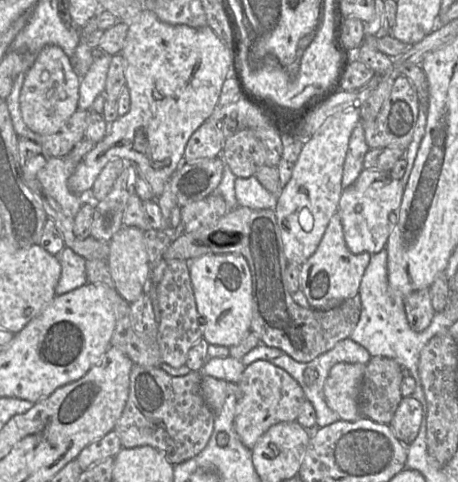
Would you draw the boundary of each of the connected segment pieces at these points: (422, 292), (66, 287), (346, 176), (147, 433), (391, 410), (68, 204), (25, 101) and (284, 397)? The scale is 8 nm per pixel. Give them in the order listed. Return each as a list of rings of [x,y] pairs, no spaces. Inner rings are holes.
[[[430,287],[411,292],[405,297],[404,303],[410,327],[416,332],[425,330],[436,314],[431,302]]]
[[[68,247],[57,255],[61,265],[61,275],[55,288],[56,296],[75,290],[87,282],[86,260]]]
[[[361,122],[353,129],[343,165],[342,188],[351,186],[359,177],[363,168],[363,161],[370,148],[366,144],[364,129]]]
[[[133,365],[130,372],[129,394],[114,430],[124,448],[151,446],[161,451],[173,465],[185,462],[200,453],[207,445],[214,428],[214,413],[207,405],[201,390],[201,373],[191,371],[185,376],[171,376],[160,367]]]
[[[374,356],[365,364],[364,375],[360,384],[359,411],[362,417],[380,424],[389,424],[403,398],[400,391],[402,375],[401,366],[393,359]]]
[[[67,156],[50,157],[36,176],[45,191],[60,205],[68,217],[74,217],[83,203],[93,202],[89,200],[89,195],[77,196],[68,188],[68,179],[78,164]]]
[[[43,47],[27,71],[20,90],[21,116],[28,128],[40,135],[58,132],[78,109],[80,78],[61,47]]]
[[[258,360],[247,365],[237,385],[242,396],[237,401],[234,415],[234,427],[241,442],[248,449],[252,449],[258,438],[273,425],[281,422],[295,422],[301,405],[306,401],[304,391],[299,383],[285,370],[266,360]]]

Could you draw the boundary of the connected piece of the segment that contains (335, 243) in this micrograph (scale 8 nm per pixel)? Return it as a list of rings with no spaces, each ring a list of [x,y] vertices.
[[[339,213],[329,221],[323,238],[315,253],[300,266],[300,290],[307,297],[312,309],[328,310],[340,305],[348,298],[359,296],[362,277],[369,265],[371,254],[353,254],[346,246]]]

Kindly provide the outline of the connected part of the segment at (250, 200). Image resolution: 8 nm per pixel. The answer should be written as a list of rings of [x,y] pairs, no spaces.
[[[255,176],[248,178],[237,177],[235,193],[238,206],[252,209],[275,209],[278,196],[263,187]]]

